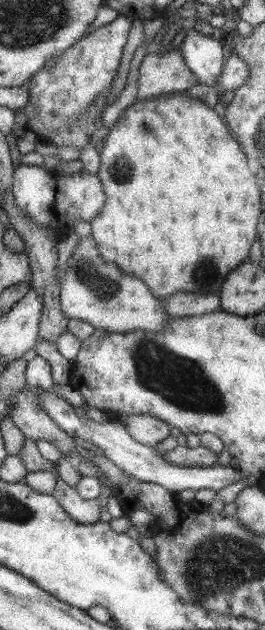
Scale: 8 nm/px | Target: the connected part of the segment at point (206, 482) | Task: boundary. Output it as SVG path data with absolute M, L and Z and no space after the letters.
M53 391L38 393L36 397L38 399L38 407L40 407L66 435L70 435L70 437L74 439L87 441L90 445L96 445L96 447L100 448L102 456L110 459L120 471L124 471L126 475L134 477L136 481L156 483L156 485L160 485L160 487L176 493L184 491L184 489L192 489L192 491L195 492L198 491L198 489L212 489L212 491L217 492L224 488L224 486L234 484L234 482L238 482L238 480L242 478L242 471L240 471L240 469L234 469L230 464L225 466L212 465L210 467L189 468L170 465L170 463L166 463L166 461L160 457L160 454L158 454L152 446L145 446L134 441L120 423L113 421L99 423L86 417L80 418L74 412L74 408Z

